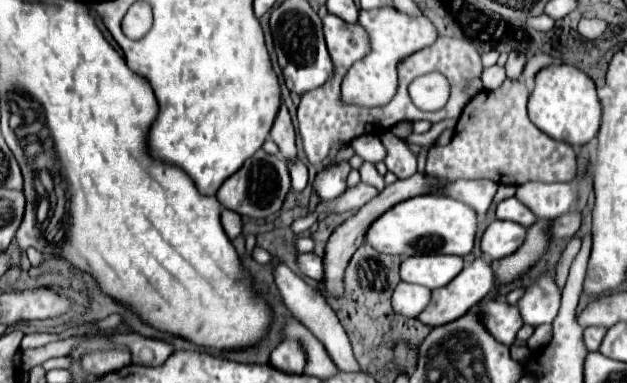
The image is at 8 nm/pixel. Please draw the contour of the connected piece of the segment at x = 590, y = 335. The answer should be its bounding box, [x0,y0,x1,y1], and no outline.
[585,326,607,352]

